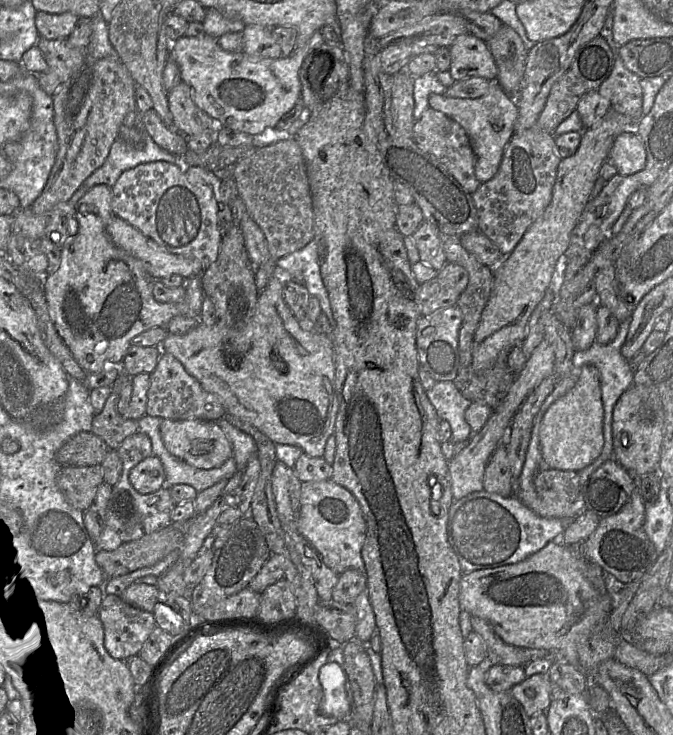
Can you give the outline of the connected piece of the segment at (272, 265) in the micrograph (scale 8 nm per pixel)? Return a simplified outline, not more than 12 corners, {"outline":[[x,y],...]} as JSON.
{"outline":[[295,139],[237,161],[237,195],[265,238],[261,291],[280,258],[314,240]]}

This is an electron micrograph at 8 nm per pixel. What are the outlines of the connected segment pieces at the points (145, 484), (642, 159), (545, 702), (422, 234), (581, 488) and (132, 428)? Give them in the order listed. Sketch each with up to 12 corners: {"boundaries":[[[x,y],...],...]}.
{"boundaries":[[[154,455],[129,473],[140,494],[165,486],[165,471]],[[635,132],[619,134],[608,160],[620,175],[646,164],[645,146]],[[548,673],[526,677],[510,693],[531,717],[547,710]],[[424,220],[412,239],[420,262],[435,271],[448,262],[439,234]],[[569,376],[535,415],[517,495],[542,517],[572,520],[586,508],[592,463],[549,467],[539,438],[546,411],[574,385]],[[120,377],[102,411],[96,413],[91,431],[110,450],[138,431],[137,420],[117,411]]]}

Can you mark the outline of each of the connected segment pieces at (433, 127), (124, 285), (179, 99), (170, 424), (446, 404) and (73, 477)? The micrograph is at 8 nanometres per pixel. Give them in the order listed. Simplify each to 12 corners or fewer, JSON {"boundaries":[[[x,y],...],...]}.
{"boundaries":[[[426,109],[413,127],[420,149],[470,194],[481,185],[465,129]],[[112,188],[75,204],[77,233],[44,277],[49,316],[88,373],[139,333],[198,317],[200,277],[160,303],[114,244]],[[180,81],[169,93],[174,129],[189,138],[221,123],[194,102]],[[163,419],[170,454],[198,469],[233,456],[215,421]],[[436,382],[426,395],[450,424],[451,441],[468,441],[472,402],[455,382]],[[101,466],[62,467],[56,483],[85,512],[103,484]]]}

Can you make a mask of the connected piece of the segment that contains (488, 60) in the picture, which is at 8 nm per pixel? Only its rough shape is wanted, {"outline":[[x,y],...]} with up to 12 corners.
{"outline":[[462,34],[449,46],[455,81],[497,79],[497,63],[484,40]]}

